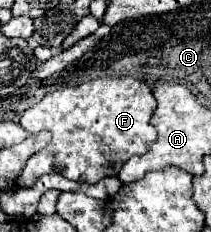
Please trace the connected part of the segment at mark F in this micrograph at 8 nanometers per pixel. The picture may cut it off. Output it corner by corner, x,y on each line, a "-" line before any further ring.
131,76
97,78
47,94
39,104
23,112
21,126
31,134
49,130
53,138
25,162
17,186
31,188
43,174
51,172
59,172
79,184
95,184
107,176
117,176
131,156
143,154
147,144
157,138
157,130
149,124
155,106
151,88

